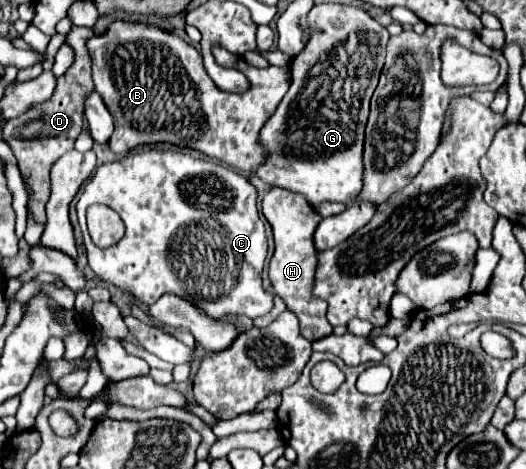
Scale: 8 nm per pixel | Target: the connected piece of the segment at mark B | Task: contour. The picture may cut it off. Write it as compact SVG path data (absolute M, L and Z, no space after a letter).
M127 21L111 23L107 33L93 37L87 47L93 61L95 91L101 95L105 107L115 119L115 131L109 139L109 147L113 153L125 155L127 151L139 145L171 143L177 147L201 151L203 155L219 159L239 171L255 173L257 167L265 163L267 155L263 145L259 143L259 131L275 113L275 107L289 89L289 67L255 69L245 65L243 59L239 59L239 71L247 73L247 79L251 81L251 93L225 93L207 75L201 61L201 53L195 47L187 45L175 33L159 31L159 27L155 25Z

